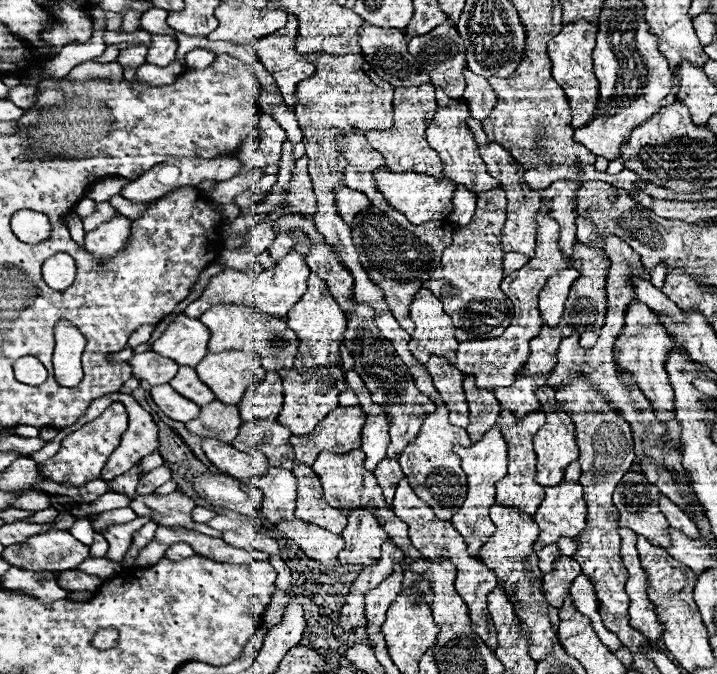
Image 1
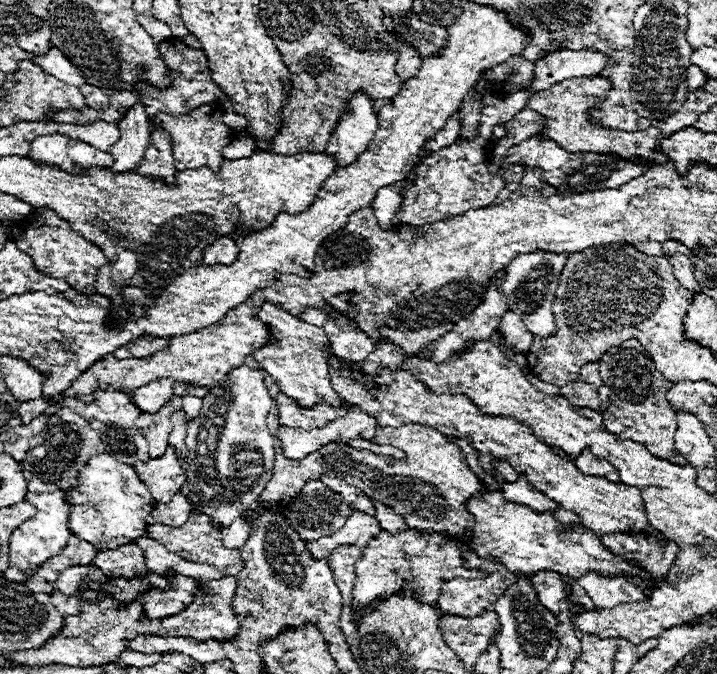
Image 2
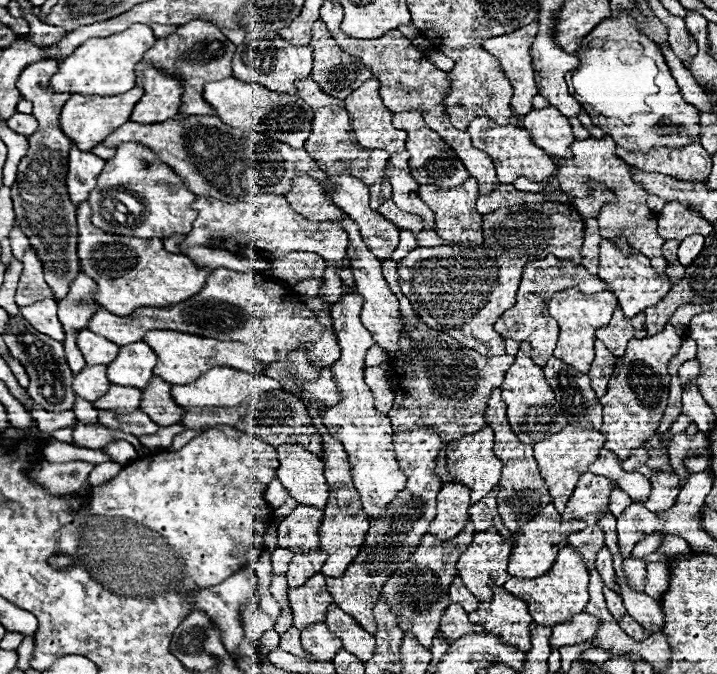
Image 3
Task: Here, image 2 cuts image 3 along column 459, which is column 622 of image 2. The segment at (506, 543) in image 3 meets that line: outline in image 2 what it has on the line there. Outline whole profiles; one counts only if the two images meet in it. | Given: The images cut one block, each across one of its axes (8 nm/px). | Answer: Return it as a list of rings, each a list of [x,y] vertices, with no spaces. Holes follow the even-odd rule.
[[[486,492],[482,496],[472,496],[466,500],[466,510],[474,516],[474,530],[472,530],[472,536],[470,536],[470,550],[478,556],[478,558],[496,558],[500,560],[508,570],[512,572],[538,572],[538,570],[554,570],[558,574],[564,574],[572,580],[580,578],[582,574],[590,572],[590,570],[596,570],[604,576],[614,576],[614,574],[620,574],[620,576],[634,576],[638,574],[638,568],[626,560],[622,560],[620,556],[614,556],[608,548],[602,546],[600,542],[600,536],[584,526],[573,526],[572,530],[565,530],[554,520],[552,514],[544,512],[544,514],[536,514],[534,510],[530,510],[528,506],[518,506],[518,504],[512,504],[508,502],[502,492]]]

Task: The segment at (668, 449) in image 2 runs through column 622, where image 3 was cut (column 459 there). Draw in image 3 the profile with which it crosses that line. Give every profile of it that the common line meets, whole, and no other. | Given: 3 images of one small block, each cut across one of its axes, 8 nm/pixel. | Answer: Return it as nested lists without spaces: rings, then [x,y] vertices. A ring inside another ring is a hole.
[[[404,318],[400,320],[404,324],[400,348],[406,360],[390,360],[396,398],[388,416],[394,430],[412,432],[428,426],[444,442],[484,430],[488,426],[484,418],[488,398],[494,388],[502,386],[506,370],[514,364],[514,356],[482,356],[450,338],[450,334],[426,326],[422,320],[414,326],[408,326]]]

